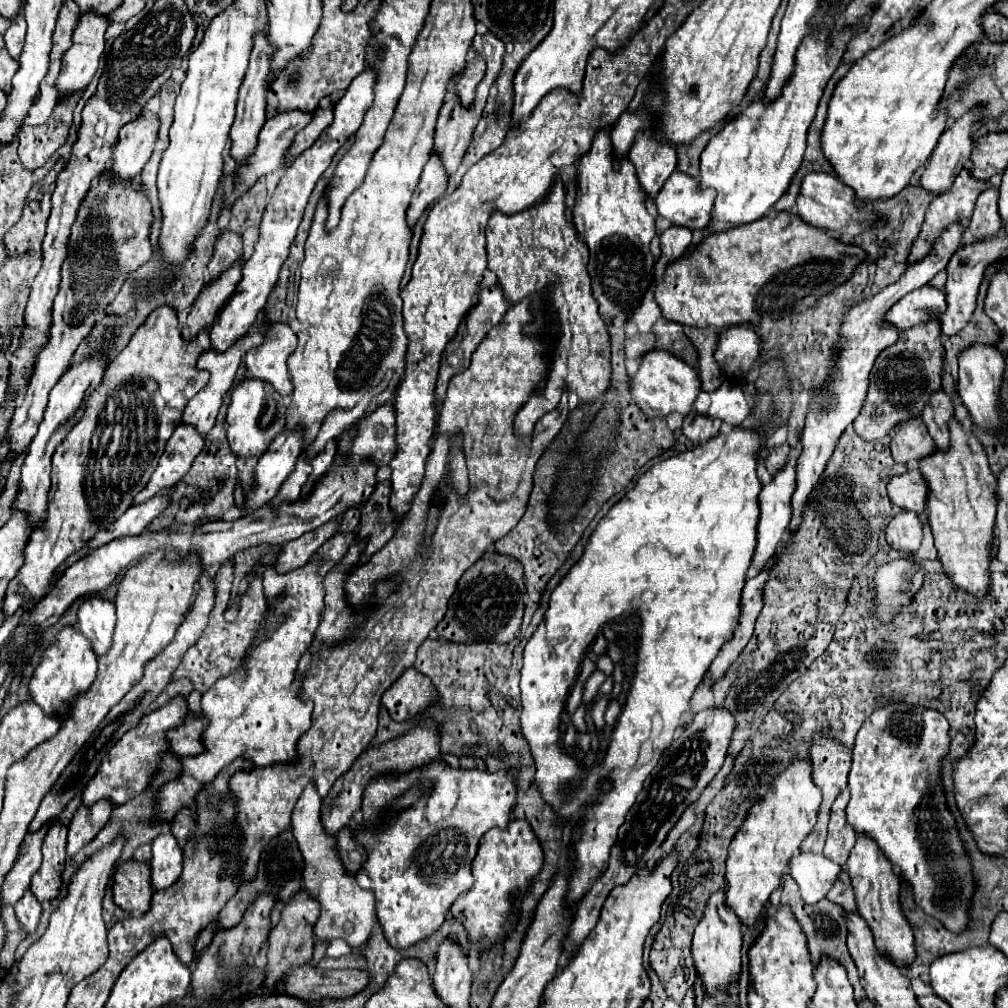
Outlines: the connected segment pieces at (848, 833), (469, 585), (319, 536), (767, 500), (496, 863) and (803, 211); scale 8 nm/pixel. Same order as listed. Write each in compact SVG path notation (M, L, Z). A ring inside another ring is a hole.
M846 788L844 792L840 792L840 796L834 800L832 804L832 816L830 816L830 824L828 824L828 840L824 846L824 856L828 856L832 862L844 866L848 860L848 854L856 842L856 832L852 832L852 828L848 828L846 816L844 816L844 808L850 800L850 790Z
M494 550L486 552L458 580L444 620L436 626L440 638L450 642L496 642L504 644L516 638L524 614L524 580L520 564Z
M338 516L336 520L332 520L332 524L324 524L324 528L316 528L292 542L288 542L284 548L282 548L282 554L278 556L278 562L276 562L276 572L290 572L290 570L296 570L300 568L304 562L310 560L310 556L330 538L338 532L340 528L340 522L342 518Z
M788 460L788 464L776 472L776 478L772 478L772 482L768 482L766 486L762 486L762 492L758 496L758 504L760 504L760 520L758 520L758 534L756 534L756 552L752 558L752 566L760 572L768 560L774 556L784 532L788 530L790 518L792 518L792 506L790 506L790 498L794 494L796 488L796 460Z
M512 820L508 828L492 828L482 836L478 854L472 862L474 886L468 892L460 894L450 908L452 914L466 926L470 944L478 944L484 952L514 928L516 912L510 900L510 892L526 890L528 880L532 880L542 870L542 860L544 854L540 842L526 820Z
M810 172L804 176L800 184L800 194L796 198L798 214L802 220L814 228L822 230L838 230L842 234L860 234L868 224L876 222L876 214L870 212L868 208L856 208L854 206L854 192L852 188L844 186L836 176L832 174L822 174L822 172Z

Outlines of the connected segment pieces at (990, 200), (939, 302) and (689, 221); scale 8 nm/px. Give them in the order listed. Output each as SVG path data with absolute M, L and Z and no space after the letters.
M992 184L988 190L984 190L978 196L976 208L968 226L968 230L974 236L996 236L1000 232L1002 220L996 208L996 196L998 196L998 184Z
M924 286L900 298L894 304L894 308L888 310L888 316L884 316L884 322L892 324L896 330L902 332L914 324L928 320L930 316L938 318L944 310L946 310L944 292L932 286Z
M676 170L654 200L660 216L668 218L672 224L694 230L708 226L714 198L716 192L712 192L712 188L700 188L696 178Z

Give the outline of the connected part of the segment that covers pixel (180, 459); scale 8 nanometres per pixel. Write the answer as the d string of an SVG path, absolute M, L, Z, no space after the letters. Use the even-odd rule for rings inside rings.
M178 426L166 444L164 456L160 458L156 472L150 476L148 484L136 494L136 500L132 500L132 504L142 504L142 500L148 500L148 496L156 496L156 492L164 492L172 484L176 484L180 476L188 472L202 446L204 438L196 434L192 426Z

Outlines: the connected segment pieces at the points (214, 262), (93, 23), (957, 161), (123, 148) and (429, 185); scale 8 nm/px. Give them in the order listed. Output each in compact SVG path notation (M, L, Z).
M224 230L214 244L214 256L208 262L208 270L212 274L212 280L216 280L226 268L230 268L236 260L240 260L244 254L242 250L242 236L232 232L232 230Z
M96 14L80 16L78 28L74 30L72 46L62 56L62 68L56 80L60 98L82 92L96 74L98 60L104 50L104 34L108 30L108 24L104 20L106 16Z
M972 110L956 120L952 128L944 130L936 150L932 152L932 158L928 158L922 170L920 186L924 190L928 190L930 194L944 194L948 192L948 188L952 188L952 180L962 168L966 168L972 152L970 132L980 124L982 122L978 122L978 112Z
M142 112L136 120L128 122L120 130L120 140L114 148L112 174L118 178L138 176L148 162L156 140L158 140L160 120L152 112Z
M430 156L430 162L424 166L422 170L422 176L420 176L420 184L416 186L414 190L414 196L412 196L412 202L408 206L408 212L406 212L406 220L410 224L410 228L418 222L418 218L422 216L422 212L438 198L444 194L446 190L446 184L448 184L448 178L446 178L446 172L444 172L444 166L440 164L438 156Z

